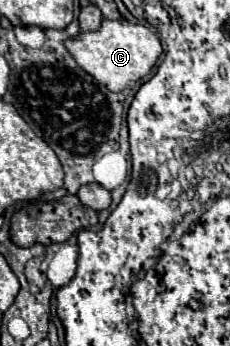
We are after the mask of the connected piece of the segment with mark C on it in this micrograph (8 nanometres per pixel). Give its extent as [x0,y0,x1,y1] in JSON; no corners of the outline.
[64,19,162,91]

